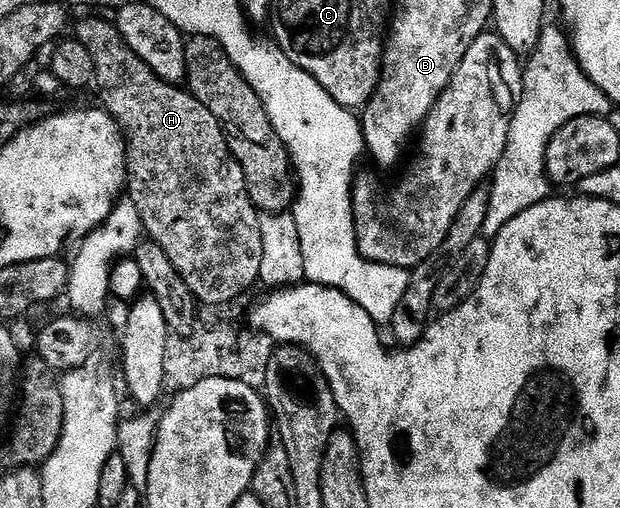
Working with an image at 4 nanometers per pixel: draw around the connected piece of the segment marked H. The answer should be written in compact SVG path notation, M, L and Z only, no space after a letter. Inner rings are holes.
M91 16L78 22L74 37L87 47L91 54L94 69L94 87L97 88L102 100L104 111L113 117L113 121L121 128L121 135L125 141L125 170L127 173L127 197L139 210L139 217L142 218L142 226L147 233L148 239L163 248L167 258L178 272L180 278L190 288L198 305L217 304L217 306L232 305L245 291L254 283L258 283L260 274L260 222L257 208L251 202L249 191L245 185L245 175L237 157L229 149L229 141L225 135L223 125L218 121L211 111L207 110L203 103L196 100L192 91L183 90L180 85L168 83L154 74L149 66L130 47L126 40L118 32L116 23L105 21L101 18Z

